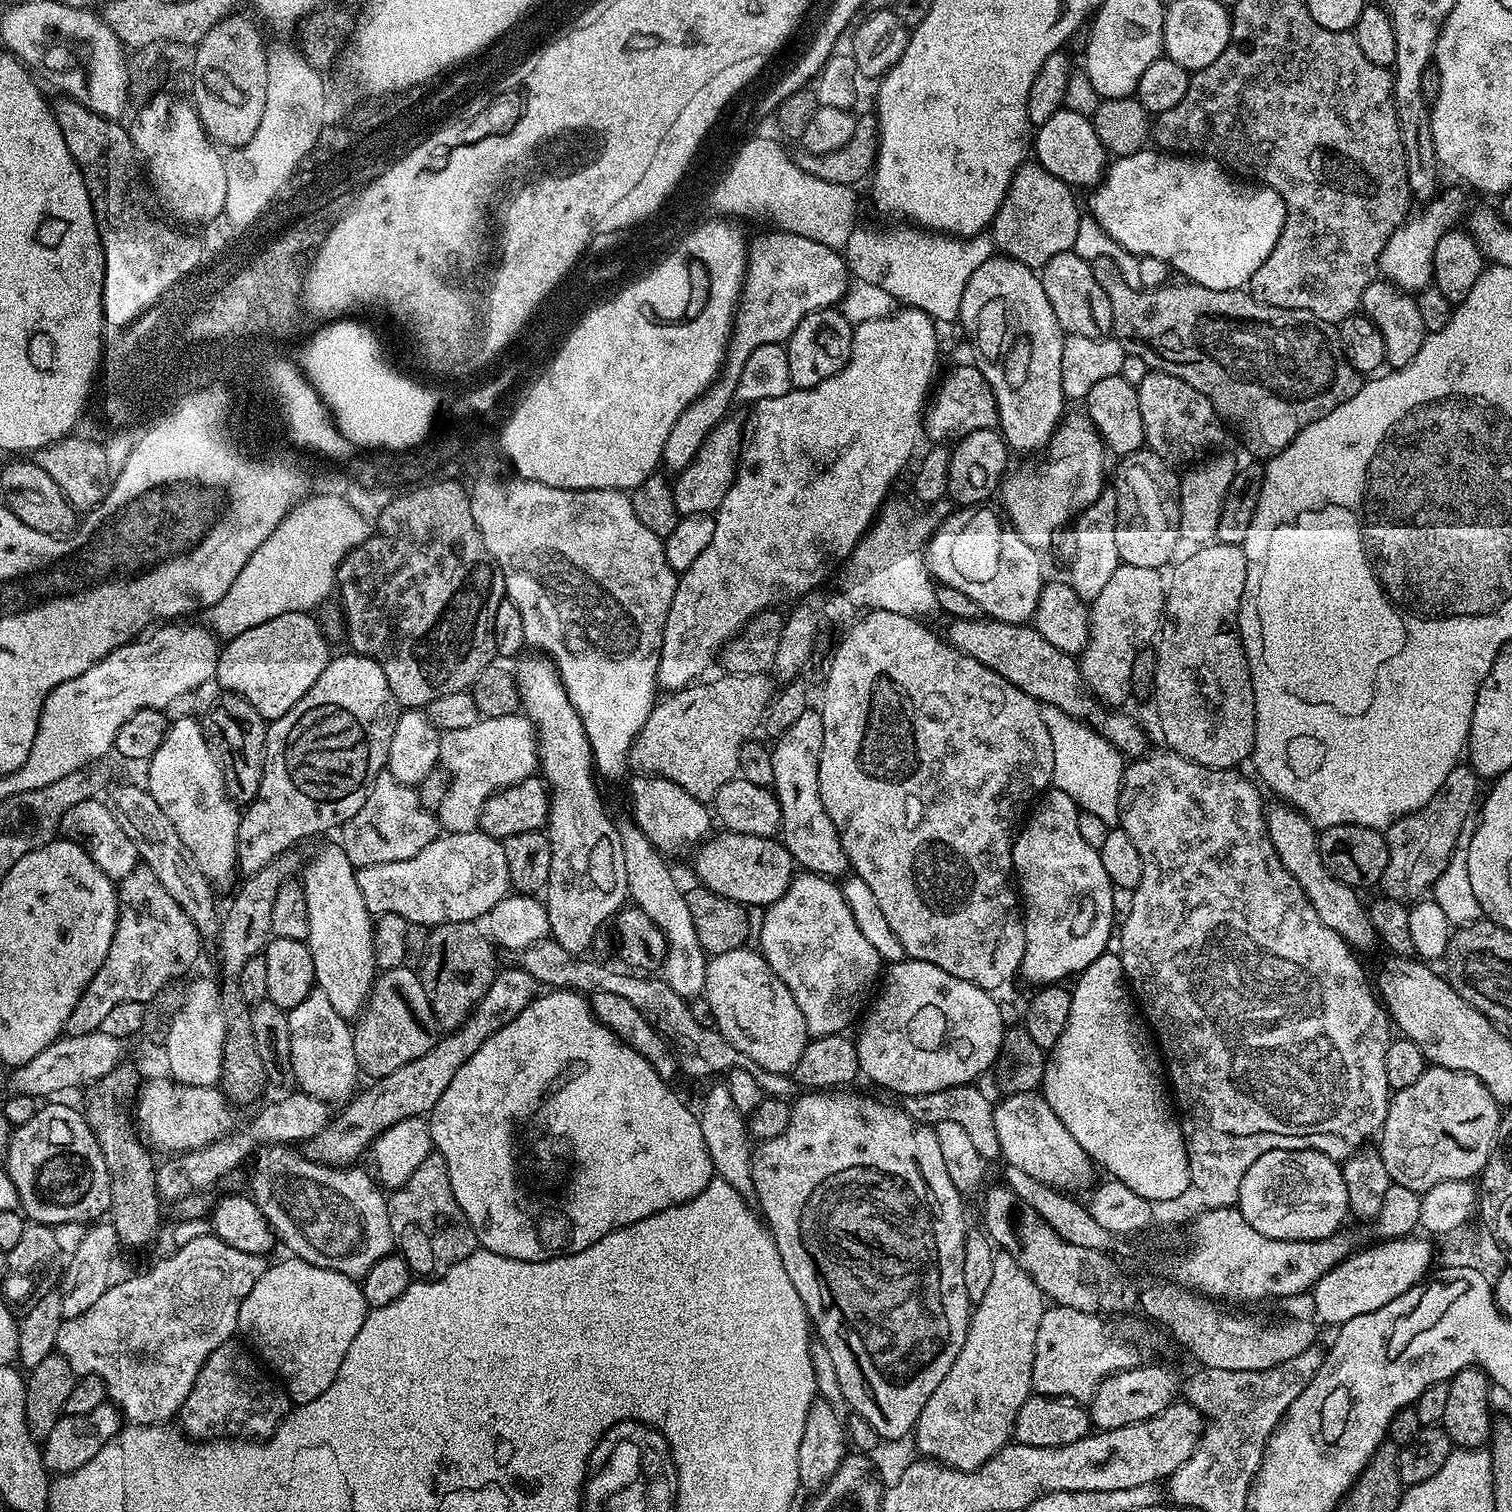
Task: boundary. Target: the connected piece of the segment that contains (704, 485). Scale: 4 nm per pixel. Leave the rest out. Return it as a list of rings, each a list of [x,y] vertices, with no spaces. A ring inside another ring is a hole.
[[[729,414],[729,415],[725,416],[724,419],[718,421],[718,423],[714,426],[714,430],[711,432],[711,434],[709,434],[709,435],[707,436],[707,438],[704,439],[704,444],[703,444],[703,446],[698,450],[698,454],[696,455],[696,457],[695,457],[693,460],[691,460],[691,462],[689,462],[687,466],[685,466],[685,467],[682,468],[682,469],[679,469],[678,475],[680,475],[680,477],[678,477],[677,480],[676,480],[676,482],[674,481],[674,483],[671,485],[671,491],[672,491],[674,506],[679,509],[679,515],[680,515],[681,517],[685,517],[685,516],[706,516],[706,515],[709,515],[710,509],[715,510],[715,509],[720,508],[720,507],[722,506],[722,498],[726,498],[726,490],[730,490],[730,486],[732,485],[732,483],[734,482],[734,478],[736,477],[736,470],[737,470],[737,467],[738,467],[738,461],[739,461],[740,454],[741,454],[741,451],[742,451],[743,446],[744,446],[744,441],[745,441],[745,439],[746,439],[746,428],[745,428],[745,425],[744,425],[744,428],[743,428],[742,425],[740,425],[740,420],[739,420],[738,417],[735,416],[735,414]],[[696,496],[697,496],[697,498],[700,499],[700,500],[708,499],[708,504],[709,504],[710,508],[708,509],[707,506],[704,505],[704,504],[692,504],[692,503],[695,502]]]

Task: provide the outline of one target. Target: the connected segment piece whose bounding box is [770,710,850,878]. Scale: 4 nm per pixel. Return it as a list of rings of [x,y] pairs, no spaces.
[[[816,710],[804,712],[794,721],[794,726],[790,726],[790,730],[786,730],[780,736],[775,737],[770,748],[774,762],[774,782],[771,787],[776,793],[776,801],[780,803],[782,843],[786,851],[792,855],[793,861],[803,871],[814,872],[818,876],[840,878],[849,871],[850,865],[846,850],[838,838],[838,830],[834,826],[834,822],[830,822],[830,814],[826,814],[826,806],[822,806],[822,794],[818,786],[818,766],[822,754],[823,737],[822,718],[819,711]]]

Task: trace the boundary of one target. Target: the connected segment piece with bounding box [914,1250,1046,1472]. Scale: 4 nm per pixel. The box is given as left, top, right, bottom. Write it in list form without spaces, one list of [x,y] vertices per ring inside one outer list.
[[[997,1251],[994,1258],[994,1278],[980,1301],[975,1303],[968,1322],[966,1342],[954,1358],[946,1378],[938,1382],[938,1390],[930,1394],[930,1402],[922,1410],[914,1429],[916,1448],[921,1457],[931,1458],[950,1468],[972,1472],[982,1466],[999,1448],[1009,1443],[1016,1426],[1016,1415],[1022,1410],[1022,1402],[1033,1395],[1032,1371],[1034,1370],[1034,1338],[1038,1338],[1038,1326],[1046,1307],[1046,1297],[1034,1278],[1019,1265],[1011,1252]]]

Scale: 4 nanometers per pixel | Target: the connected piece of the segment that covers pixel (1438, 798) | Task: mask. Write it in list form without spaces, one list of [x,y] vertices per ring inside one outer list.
[[[1458,766],[1450,770],[1446,782],[1438,786],[1438,794],[1434,794],[1434,798],[1430,798],[1426,806],[1394,821],[1386,829],[1388,861],[1379,887],[1384,888],[1383,895],[1387,899],[1407,901],[1408,896],[1420,898],[1431,889],[1450,861],[1466,814],[1470,813],[1477,803],[1476,791],[1480,788],[1479,783],[1481,784],[1481,781],[1471,767]]]

